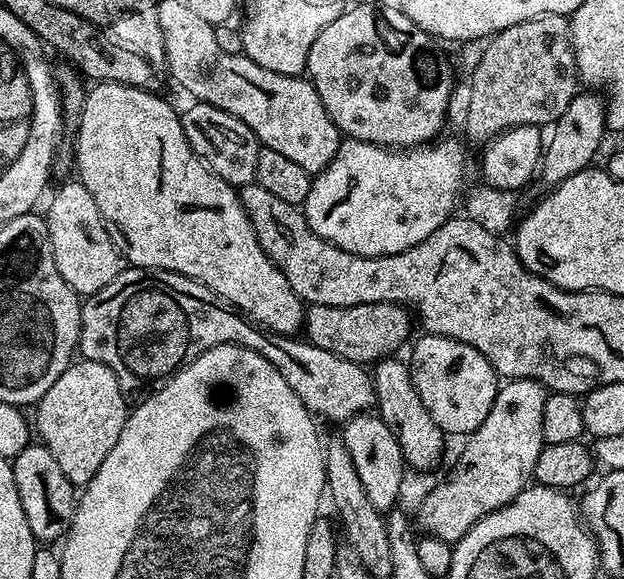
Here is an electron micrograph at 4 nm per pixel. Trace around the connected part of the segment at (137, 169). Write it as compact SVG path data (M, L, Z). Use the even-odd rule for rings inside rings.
M103 81L94 84L86 92L81 115L75 121L77 142L74 143L73 149L77 152L76 176L83 183L83 187L87 187L87 191L91 191L91 199L95 199L95 207L99 207L99 215L105 220L105 226L115 247L130 266L138 269L165 269L168 273L178 273L203 283L211 291L215 291L215 295L227 299L227 303L231 303L250 321L260 325L263 329L268 329L270 333L300 334L305 322L306 306L299 299L299 295L295 295L295 291L291 291L291 283L287 283L283 271L279 271L279 267L275 267L275 263L263 251L263 247L259 247L259 239L251 227L251 219L243 207L240 192L234 186L228 185L223 179L219 179L219 175L212 173L199 159L199 155L195 155L195 151L191 151L191 143L187 143L187 135L183 135L178 110L173 110L163 98L156 97L156 95L156 92L147 89L136 89L130 85Z

